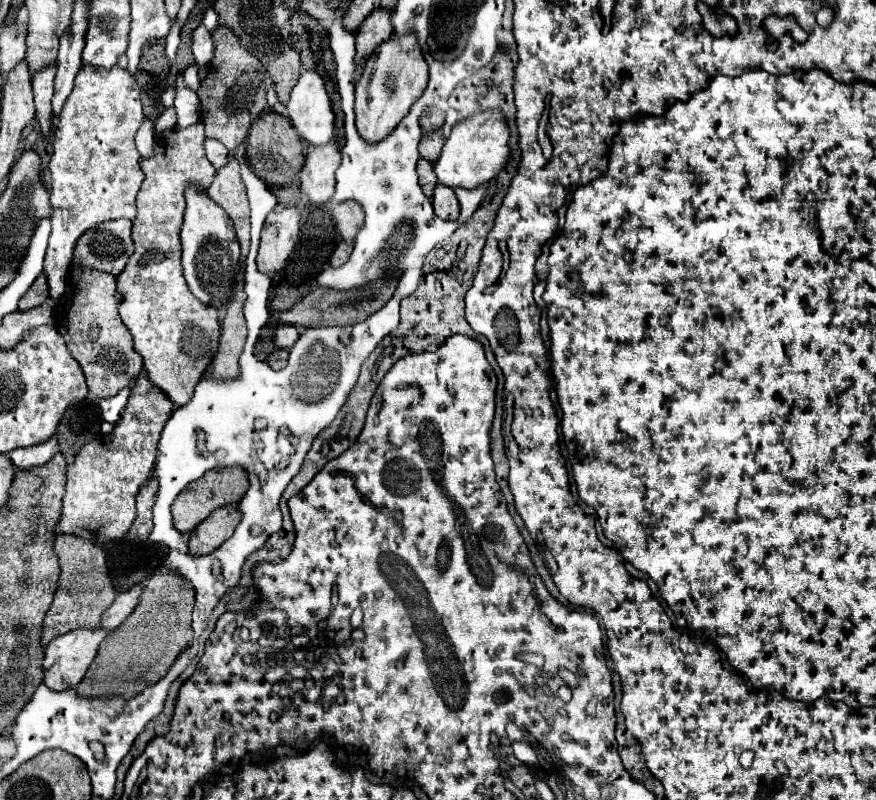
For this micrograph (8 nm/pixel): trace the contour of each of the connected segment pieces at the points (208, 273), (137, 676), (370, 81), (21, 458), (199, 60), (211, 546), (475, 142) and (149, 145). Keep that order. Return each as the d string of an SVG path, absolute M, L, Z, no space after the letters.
M188 184L184 188L186 198L186 214L182 224L182 266L184 278L192 290L192 294L204 302L206 306L226 308L234 296L236 276L238 276L238 260L240 260L240 244L234 234L234 224L230 216L208 196L206 188L196 184Z
M154 572L144 582L136 610L116 630L108 632L100 644L98 654L76 692L86 698L122 696L128 700L148 688L150 680L160 680L176 660L176 654L192 640L192 606L194 596L188 582L180 582L180 578L164 572Z
M392 34L384 44L380 44L380 48L374 50L374 54L368 58L368 62L362 68L360 80L356 82L354 112L356 112L358 134L368 144L376 144L384 140L408 114L410 106L420 98L426 82L428 82L428 66L416 36Z
M50 436L46 442L38 446L28 446L28 448L16 448L8 456L12 458L14 466L18 468L32 468L32 466L42 466L52 458L52 454L58 450L58 440L56 436Z
M200 24L192 34L192 54L198 66L207 66L214 57L214 46L210 32Z
M226 506L226 508L214 510L190 534L188 554L190 556L204 556L204 554L214 552L218 546L222 546L234 534L234 528L238 522L240 522L240 512L236 506Z
M490 110L488 114L472 114L472 118L460 120L452 128L452 134L442 148L442 154L434 164L438 182L450 188L456 188L456 186L476 188L480 184L486 184L508 162L508 156L510 156L508 138L510 138L510 132L504 122L504 116L496 114L494 110Z
M150 120L144 122L144 126L140 126L138 134L136 134L136 148L140 152L142 158L150 158L154 152L154 124Z

